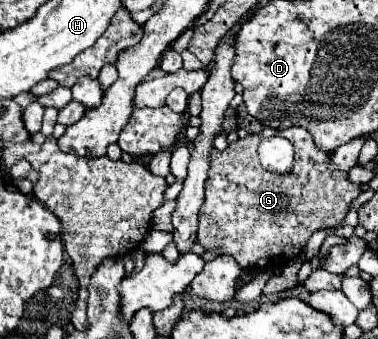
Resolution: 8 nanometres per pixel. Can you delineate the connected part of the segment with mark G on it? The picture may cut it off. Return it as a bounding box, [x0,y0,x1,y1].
[199,127,361,269]

